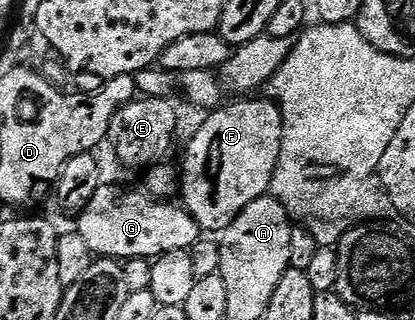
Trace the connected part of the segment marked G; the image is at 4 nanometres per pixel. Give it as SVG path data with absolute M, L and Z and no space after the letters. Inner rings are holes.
M109 183L102 184L99 191L95 191L95 199L91 199L91 203L87 203L85 209L80 210L79 216L81 217L75 225L76 232L81 233L85 239L87 239L87 245L91 247L91 251L98 258L101 259L128 259L130 257L148 257L150 259L156 258L158 254L170 253L171 251L179 251L180 249L189 251L192 250L193 244L197 241L202 240L203 230L201 224L196 221L190 214L189 210L182 207L180 204L169 205L173 203L165 203L161 210L157 213L157 205L159 205L158 198L154 197L152 193L148 191L142 191L140 193L137 189L125 189L121 190L117 185L109 185Z

